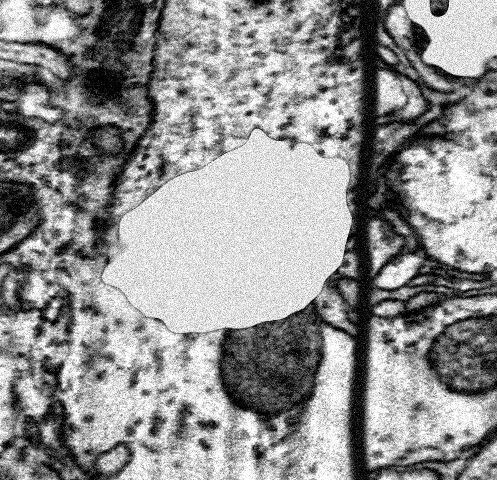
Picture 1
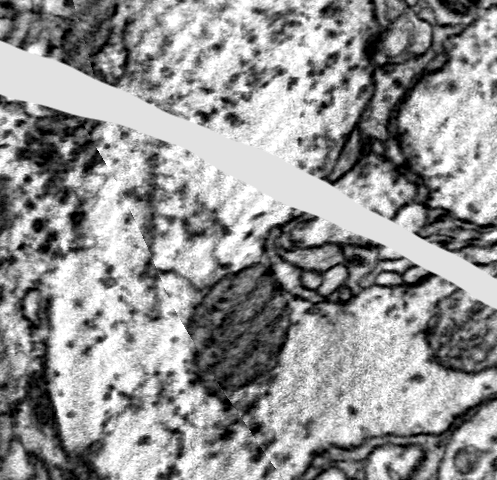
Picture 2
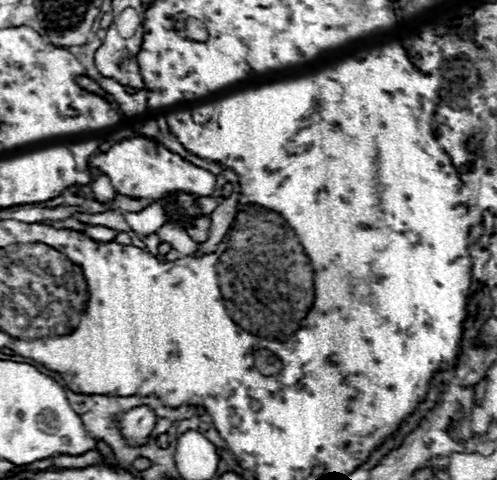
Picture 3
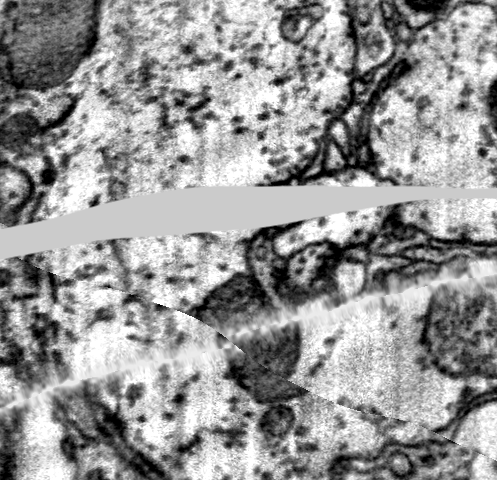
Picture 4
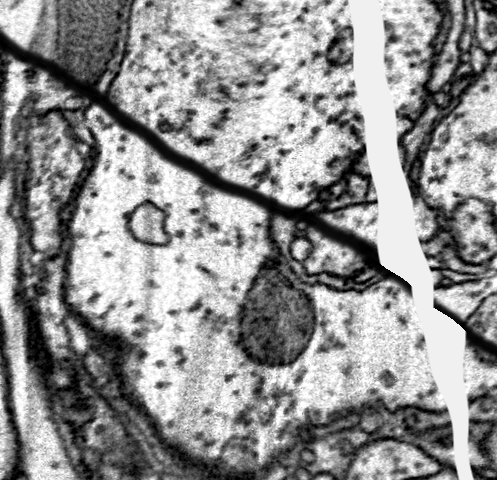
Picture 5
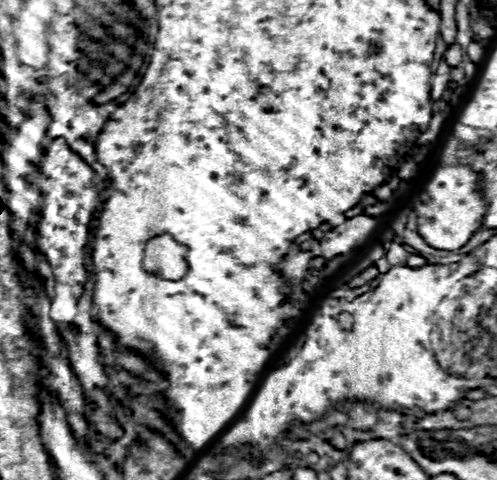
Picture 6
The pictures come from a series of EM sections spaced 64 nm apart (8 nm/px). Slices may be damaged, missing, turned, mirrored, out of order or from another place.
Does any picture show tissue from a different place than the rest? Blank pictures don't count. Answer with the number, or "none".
none

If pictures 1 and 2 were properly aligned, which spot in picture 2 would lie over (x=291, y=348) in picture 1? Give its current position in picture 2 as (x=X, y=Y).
(x=253, y=325)

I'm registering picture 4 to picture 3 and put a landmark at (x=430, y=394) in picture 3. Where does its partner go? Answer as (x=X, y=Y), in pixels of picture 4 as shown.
(x=116, y=452)

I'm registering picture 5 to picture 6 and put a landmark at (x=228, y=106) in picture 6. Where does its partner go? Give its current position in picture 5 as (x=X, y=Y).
(x=188, y=107)

